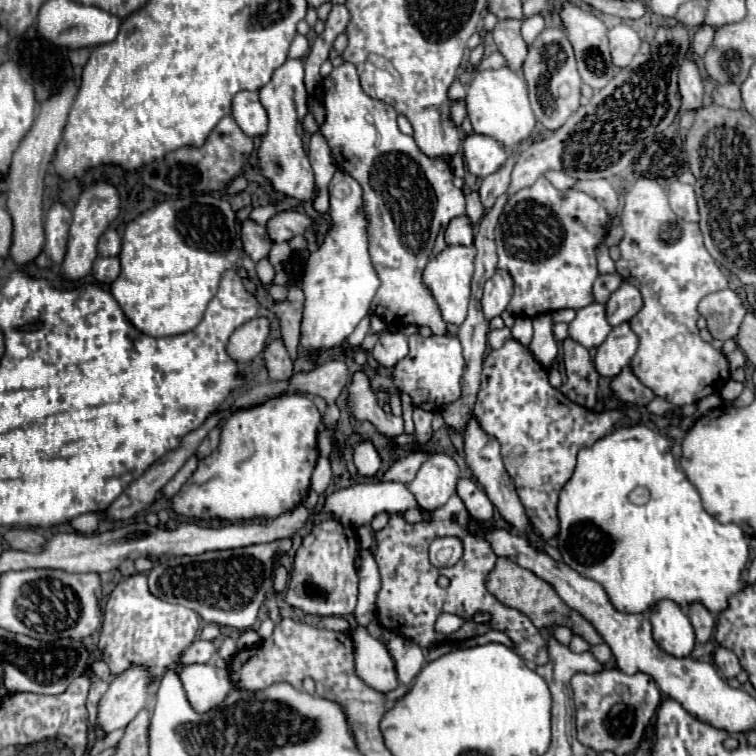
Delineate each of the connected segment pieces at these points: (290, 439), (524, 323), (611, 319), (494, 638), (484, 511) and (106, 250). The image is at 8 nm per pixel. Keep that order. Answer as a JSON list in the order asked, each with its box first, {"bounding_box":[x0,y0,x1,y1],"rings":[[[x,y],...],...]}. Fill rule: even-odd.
[{"bounding_box":[173,394,321,522],"rings":[[[283,394],[251,410],[233,412],[221,428],[221,444],[211,456],[203,458],[193,472],[193,476],[183,484],[183,488],[173,496],[173,510],[179,516],[191,516],[199,520],[227,520],[241,522],[251,518],[277,518],[283,512],[301,504],[311,486],[311,472],[317,464],[319,450],[317,428],[321,424],[321,414],[309,398],[301,394]]]},{"bounding_box":[513,316,533,342],"rings":[[[519,316],[513,324],[513,338],[519,340],[519,342],[529,342],[529,338],[533,336],[533,328],[531,328],[531,318],[525,318],[525,316]]]},{"bounding_box":[605,282,643,326],"rings":[[[623,282],[609,298],[609,302],[605,304],[607,308],[607,322],[611,326],[619,326],[623,322],[629,322],[643,306],[643,298],[641,292],[635,286],[629,286],[627,282]]]},{"bounding_box":[483,630,511,648],"rings":[[[487,630],[483,634],[483,644],[489,644],[489,642],[499,642],[499,644],[505,644],[505,646],[511,648],[511,640],[503,632],[499,632],[499,630]]]},{"bounding_box":[463,484,493,522],"rings":[[[473,484],[473,492],[463,492],[463,502],[477,522],[489,522],[493,516],[493,504],[479,484]]]},{"bounding_box":[99,228,121,256],"rings":[[[109,228],[99,238],[99,254],[101,256],[117,256],[119,252],[121,252],[121,238],[113,228]]]}]

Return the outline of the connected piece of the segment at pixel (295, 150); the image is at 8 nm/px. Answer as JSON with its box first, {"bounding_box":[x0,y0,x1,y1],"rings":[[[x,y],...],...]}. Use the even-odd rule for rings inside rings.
{"bounding_box":[257,58,313,200],"rings":[[[287,58],[279,68],[273,70],[271,80],[259,90],[261,104],[269,116],[269,126],[261,136],[261,144],[257,150],[257,168],[271,182],[275,192],[297,200],[313,200],[313,170],[303,148],[303,118],[307,114],[307,92],[303,86],[303,60]]]}

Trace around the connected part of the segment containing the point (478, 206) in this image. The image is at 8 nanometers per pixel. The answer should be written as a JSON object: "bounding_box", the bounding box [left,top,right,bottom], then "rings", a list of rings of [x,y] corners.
{"bounding_box":[467,192,485,224],"rings":[[[471,192],[471,194],[467,196],[467,214],[469,214],[469,218],[473,218],[473,224],[477,224],[477,222],[481,220],[483,212],[485,212],[485,208],[483,208],[483,204],[481,204],[479,192]]]}

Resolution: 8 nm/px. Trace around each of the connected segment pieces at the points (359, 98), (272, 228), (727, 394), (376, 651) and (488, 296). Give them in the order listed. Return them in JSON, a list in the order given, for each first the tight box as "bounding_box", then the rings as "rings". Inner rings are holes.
[{"bounding_box":[319,62,465,336],"rings":[[[349,62],[333,68],[323,80],[321,102],[327,108],[327,120],[319,130],[333,150],[333,160],[361,184],[365,194],[371,234],[369,252],[381,278],[381,288],[373,298],[373,312],[399,328],[413,324],[427,326],[439,336],[447,334],[447,324],[421,274],[441,226],[465,212],[465,196],[453,186],[449,164],[421,154],[415,140],[399,130],[393,106],[367,96],[359,84],[357,68]]]},{"bounding_box":[267,210,313,242],"rings":[[[283,210],[277,212],[267,220],[267,236],[273,242],[287,242],[293,236],[299,236],[305,232],[305,228],[313,228],[313,220],[301,212],[295,210]]]},{"bounding_box":[721,380,743,400],"rings":[[[729,380],[723,388],[721,388],[721,398],[723,400],[735,400],[743,390],[743,384],[741,382],[735,382],[735,380]]]},{"bounding_box":[353,626,399,692],"rings":[[[365,626],[353,630],[355,644],[355,666],[363,682],[369,682],[379,692],[395,690],[399,680],[395,672],[395,662],[385,646],[385,642],[373,638]]]},{"bounding_box":[481,270,513,320],"rings":[[[497,270],[495,276],[483,286],[481,306],[483,306],[483,314],[487,320],[499,316],[507,308],[511,290],[513,290],[513,280],[509,278],[509,274]]]}]

